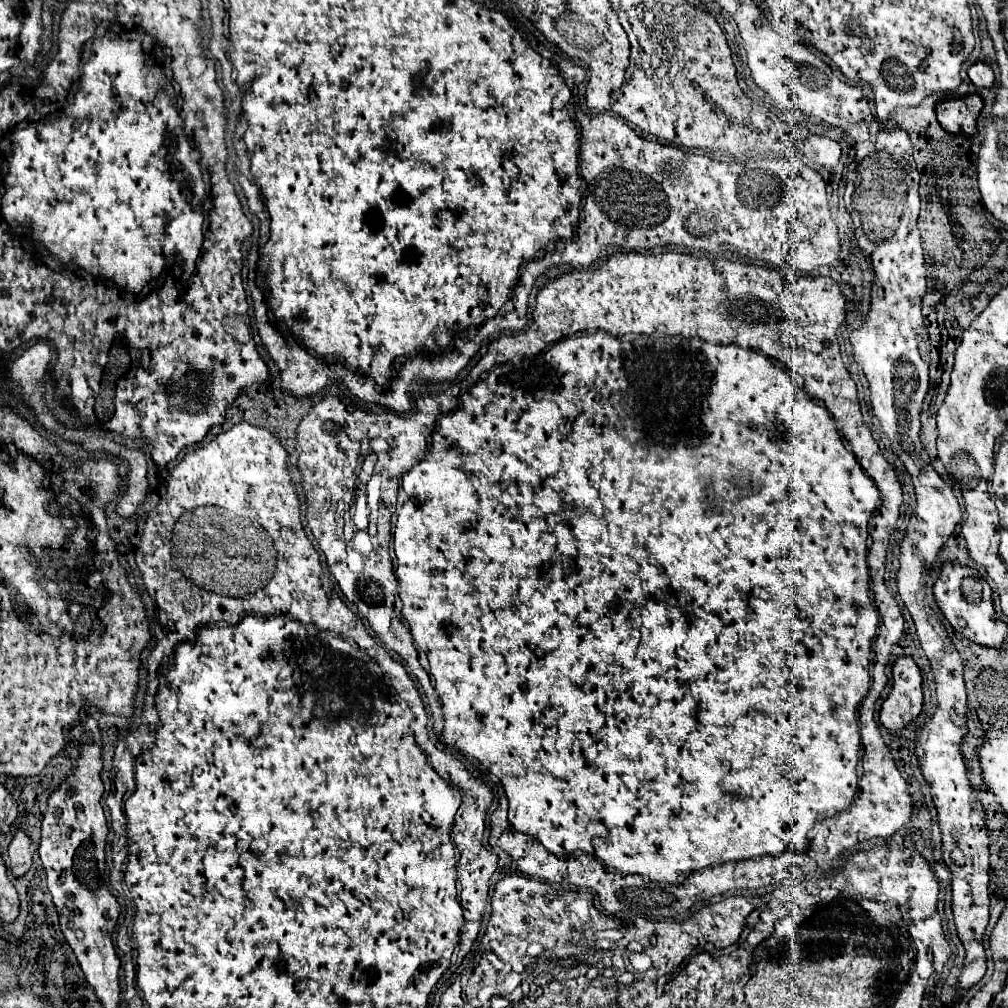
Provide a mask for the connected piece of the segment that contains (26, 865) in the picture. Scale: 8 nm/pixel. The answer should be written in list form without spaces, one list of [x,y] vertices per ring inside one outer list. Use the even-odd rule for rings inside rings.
[[[16,830],[10,846],[8,846],[8,858],[10,858],[10,872],[14,876],[24,876],[32,866],[32,852],[30,852],[30,838]]]

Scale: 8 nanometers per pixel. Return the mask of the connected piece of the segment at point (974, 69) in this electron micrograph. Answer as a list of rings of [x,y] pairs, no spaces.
[[[984,62],[972,64],[972,66],[968,68],[968,78],[970,78],[972,84],[978,86],[978,88],[990,88],[990,86],[994,84],[994,74],[992,74],[990,66],[984,64]]]

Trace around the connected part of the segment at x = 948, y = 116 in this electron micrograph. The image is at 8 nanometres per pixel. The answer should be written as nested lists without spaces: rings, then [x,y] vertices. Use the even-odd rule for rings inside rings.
[[[968,94],[964,98],[954,98],[954,100],[942,100],[936,104],[938,122],[948,132],[974,134],[982,106],[984,104],[978,94]]]

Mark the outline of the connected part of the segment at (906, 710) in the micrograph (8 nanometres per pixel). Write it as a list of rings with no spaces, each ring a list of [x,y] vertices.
[[[910,656],[892,664],[892,690],[880,708],[880,722],[888,732],[900,732],[922,710],[922,676]]]

